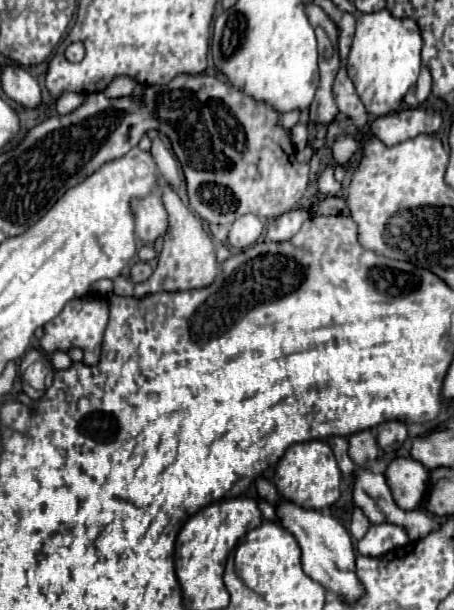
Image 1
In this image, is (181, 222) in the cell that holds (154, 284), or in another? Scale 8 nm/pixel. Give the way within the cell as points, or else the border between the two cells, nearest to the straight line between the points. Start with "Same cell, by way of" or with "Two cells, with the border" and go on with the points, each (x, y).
Same cell, by way of (162, 263)

